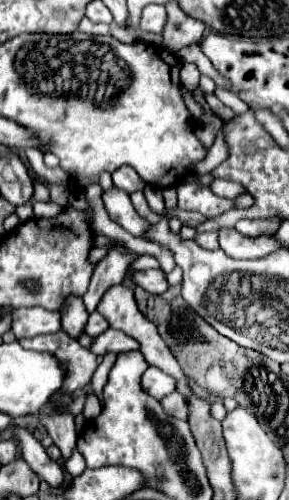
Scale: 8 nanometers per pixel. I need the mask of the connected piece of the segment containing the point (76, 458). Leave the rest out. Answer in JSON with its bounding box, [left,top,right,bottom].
[65,449,85,477]

